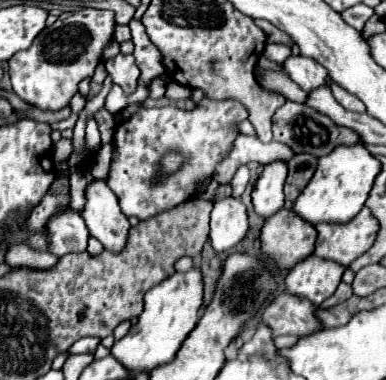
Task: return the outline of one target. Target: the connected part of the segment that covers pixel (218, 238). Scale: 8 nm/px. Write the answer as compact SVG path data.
M225 198L215 202L211 210L209 240L217 252L227 252L239 244L247 234L247 212L239 198Z

